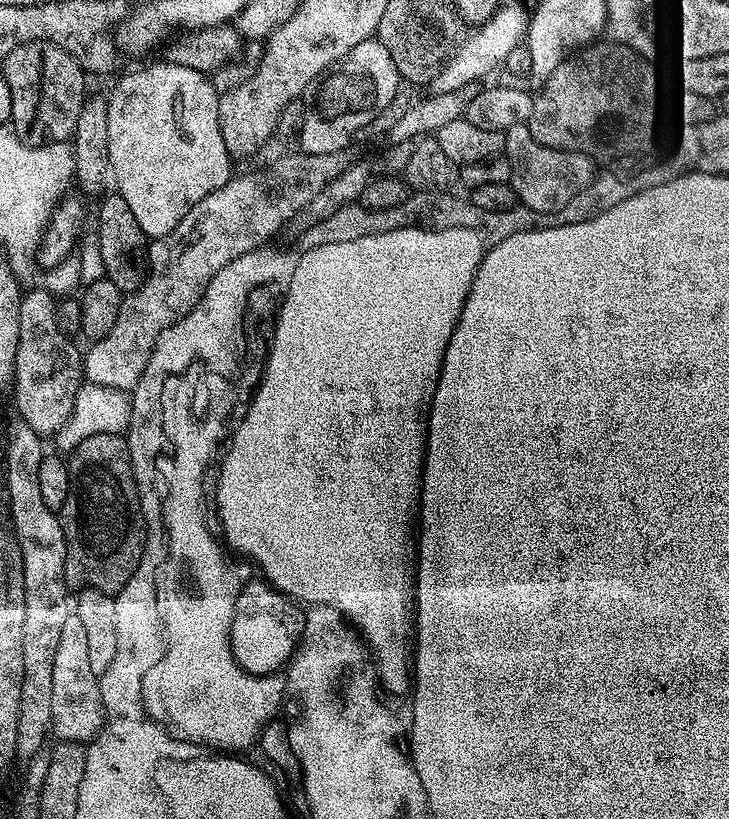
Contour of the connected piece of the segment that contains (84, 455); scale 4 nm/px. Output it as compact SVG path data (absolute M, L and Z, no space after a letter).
M94 434L94 438L86 438L86 442L73 448L66 461L69 492L66 494L65 504L58 513L68 551L64 567L64 583L72 590L93 588L115 594L126 586L126 582L130 582L134 570L137 569L136 557L141 557L145 535L128 444L123 435Z

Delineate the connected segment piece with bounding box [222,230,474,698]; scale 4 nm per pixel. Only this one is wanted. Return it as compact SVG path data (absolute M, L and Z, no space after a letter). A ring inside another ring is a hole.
M392 230L386 234L359 236L354 238L354 242L318 246L306 252L304 264L300 264L296 280L292 280L292 297L288 299L288 308L284 308L284 320L280 320L275 352L272 354L271 368L268 368L268 382L264 383L256 407L252 408L248 420L240 428L235 447L222 470L222 511L234 542L259 558L266 569L268 583L273 588L286 594L310 598L313 602L334 605L341 617L351 621L374 655L376 671L380 673L385 693L396 698L407 697L414 688L416 606L412 555L414 542L418 538L416 487L426 442L426 414L430 410L430 398L434 398L434 385L438 382L438 369L442 367L446 341L454 331L454 322L458 322L460 307L470 287L470 278L474 275L474 268L469 263L473 252L470 234L455 230L446 230L442 234L426 234L422 230ZM354 564L404 564L404 572L350 572L354 570L350 568Z

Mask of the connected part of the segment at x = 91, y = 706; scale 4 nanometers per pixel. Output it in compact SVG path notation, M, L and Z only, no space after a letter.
M75 614L66 618L60 631L58 650L54 653L54 702L51 731L55 739L69 744L87 745L100 735L106 717L100 693L100 682L90 670L90 657L82 621Z

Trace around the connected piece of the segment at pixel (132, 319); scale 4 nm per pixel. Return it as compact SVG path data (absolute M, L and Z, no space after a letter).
M345 150L334 154L284 156L257 172L233 175L226 186L214 190L214 194L206 194L206 198L202 198L202 202L198 202L198 206L194 206L194 210L190 210L190 214L186 214L186 218L182 218L182 222L178 222L178 226L174 226L170 234L155 237L148 246L143 284L137 292L129 292L121 299L118 318L114 321L110 334L95 341L89 347L92 349L83 353L82 363L87 383L117 392L128 392L135 388L146 364L150 362L151 351L154 350L158 336L194 310L197 302L204 297L207 281L212 280L214 274L218 274L218 270L222 270L222 266L226 266L234 258L263 249L267 245L264 243L283 224L285 226L291 222L312 198L317 197L326 186L330 186L330 182L354 164L350 153L351 151Z

